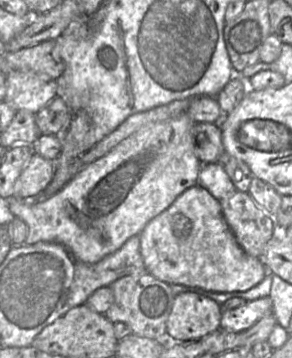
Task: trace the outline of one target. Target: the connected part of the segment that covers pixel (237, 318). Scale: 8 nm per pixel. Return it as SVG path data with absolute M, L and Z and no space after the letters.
M268 296L247 302L238 308L223 311L220 329L227 332L241 333L269 314L272 314L272 302Z

